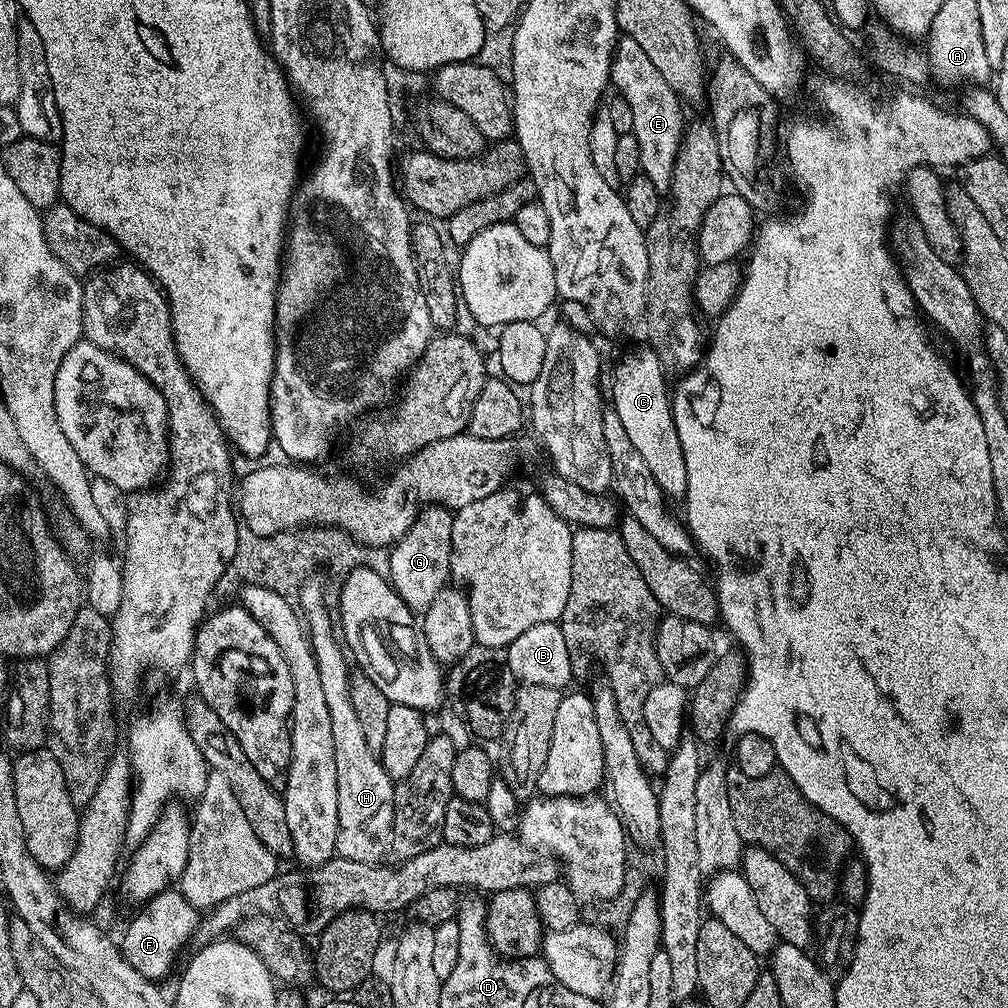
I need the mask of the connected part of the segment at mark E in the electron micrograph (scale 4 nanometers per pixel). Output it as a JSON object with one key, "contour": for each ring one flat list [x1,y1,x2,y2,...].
{"contour":[[621,35,612,52,612,74,610,84,617,88,619,95,630,106,634,113,634,126,630,135,638,138,638,154,640,155,640,171,661,194,667,193,672,177,672,167,676,161,676,152,684,137,686,119,682,101,674,90,670,90,670,82,658,74,654,62,634,42,634,38]]}

